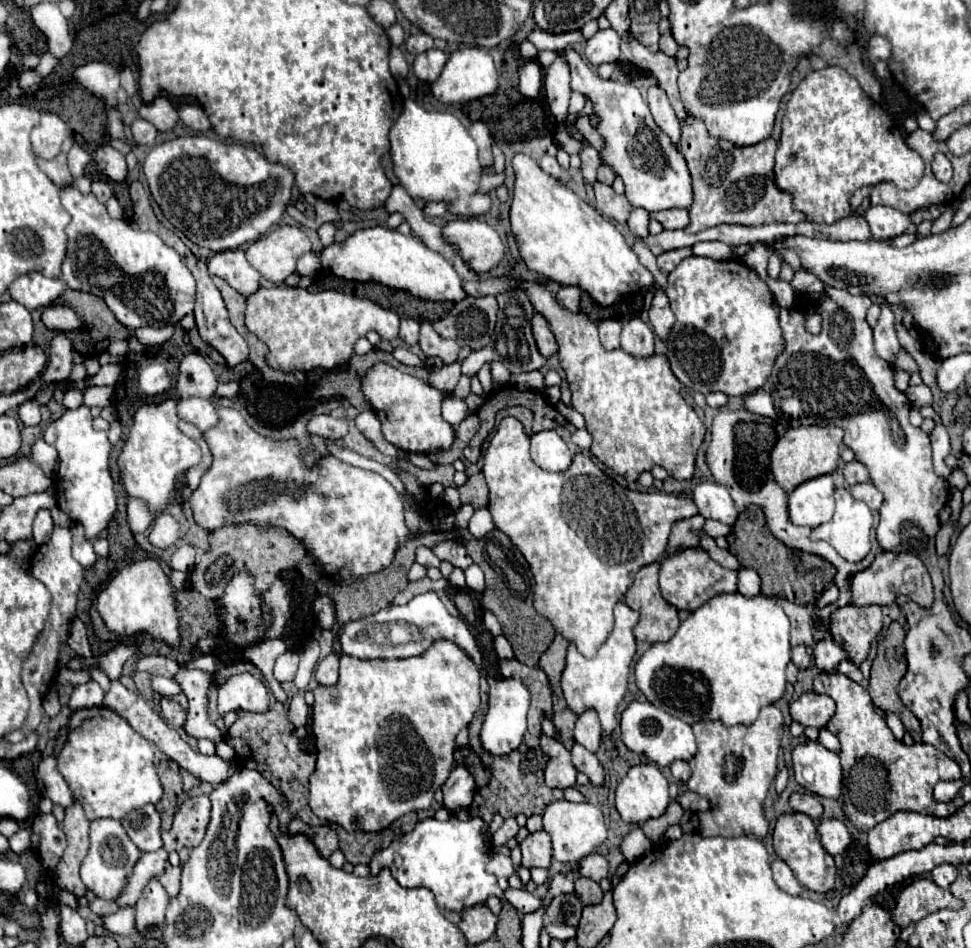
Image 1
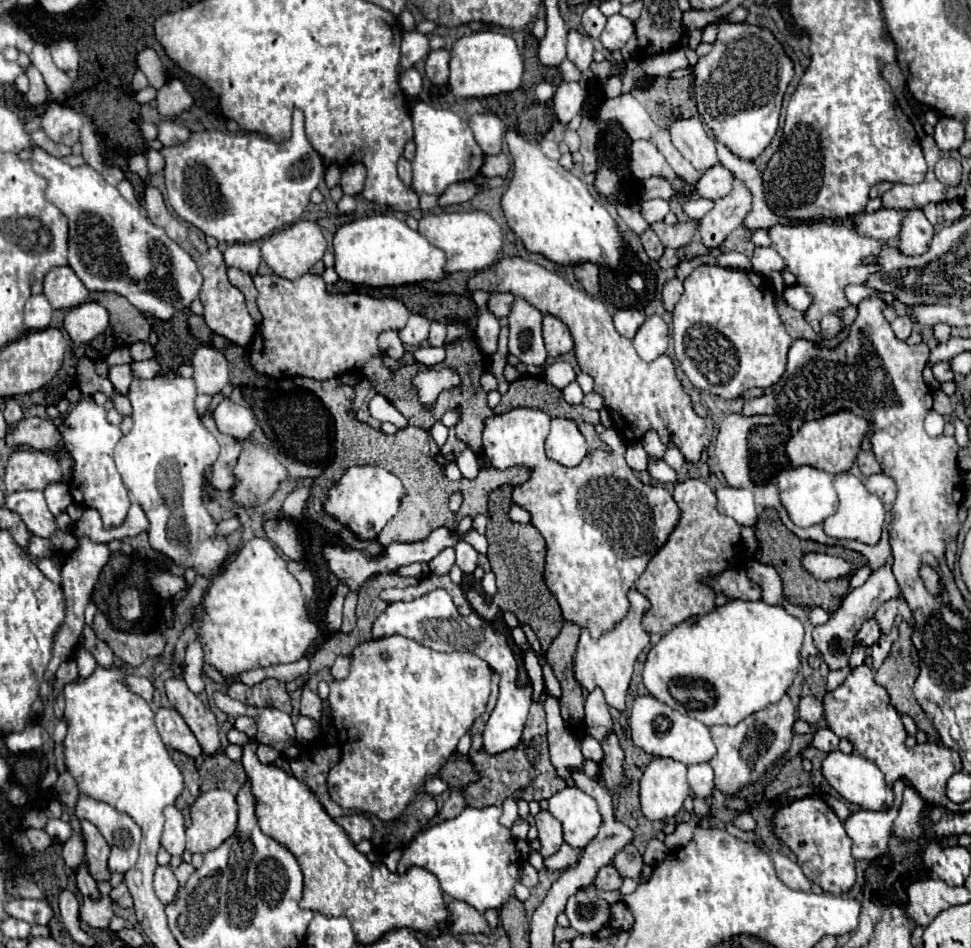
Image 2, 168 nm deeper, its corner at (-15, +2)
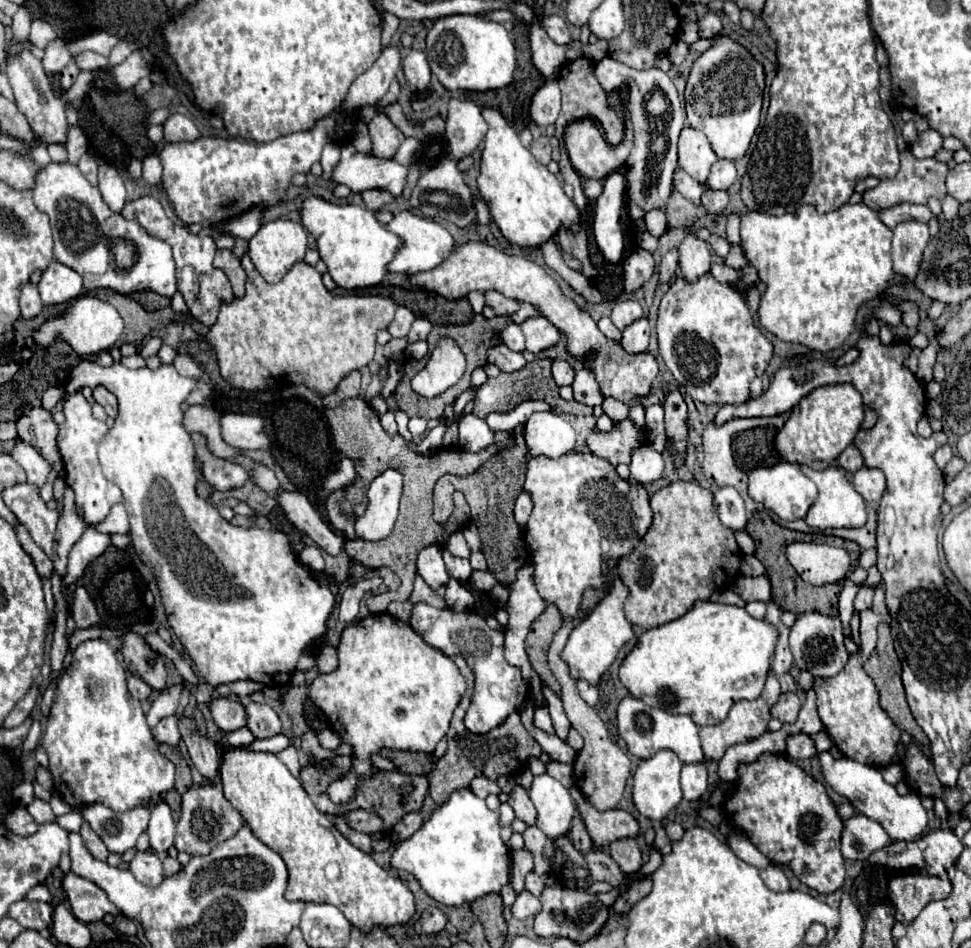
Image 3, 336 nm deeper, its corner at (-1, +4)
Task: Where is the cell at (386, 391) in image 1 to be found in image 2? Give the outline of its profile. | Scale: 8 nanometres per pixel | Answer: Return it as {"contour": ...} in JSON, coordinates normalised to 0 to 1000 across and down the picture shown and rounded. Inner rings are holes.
{"contour":[[[436,390],[436,392],[429,392],[429,397],[423,403],[425,403],[425,409],[429,411],[432,424],[438,430],[446,430],[454,411],[471,405],[471,397],[467,397],[464,390]]]}

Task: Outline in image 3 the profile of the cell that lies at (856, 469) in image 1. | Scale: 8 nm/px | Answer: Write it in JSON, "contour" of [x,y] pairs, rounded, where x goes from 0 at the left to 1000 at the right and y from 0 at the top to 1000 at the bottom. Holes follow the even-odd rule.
{"contour":[[[876,468],[872,470],[866,481],[862,483],[862,489],[868,494],[868,496],[874,496],[874,498],[883,498],[887,492],[889,492],[889,481],[887,477]]]}

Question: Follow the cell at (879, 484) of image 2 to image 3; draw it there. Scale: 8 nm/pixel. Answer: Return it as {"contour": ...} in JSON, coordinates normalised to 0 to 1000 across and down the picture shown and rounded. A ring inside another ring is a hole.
{"contour":[[[887,494],[881,498],[878,504],[881,517],[891,525],[893,532],[905,532],[909,519],[911,519],[911,500],[903,494]]]}

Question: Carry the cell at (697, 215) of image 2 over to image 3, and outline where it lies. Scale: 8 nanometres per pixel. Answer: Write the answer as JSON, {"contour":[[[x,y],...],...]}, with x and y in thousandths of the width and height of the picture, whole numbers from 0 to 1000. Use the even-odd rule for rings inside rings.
{"contour":[[[726,198],[722,213],[724,213],[724,217],[726,217],[728,224],[740,226],[740,224],[745,224],[749,219],[751,205],[749,205],[749,200],[732,200],[732,198]]]}

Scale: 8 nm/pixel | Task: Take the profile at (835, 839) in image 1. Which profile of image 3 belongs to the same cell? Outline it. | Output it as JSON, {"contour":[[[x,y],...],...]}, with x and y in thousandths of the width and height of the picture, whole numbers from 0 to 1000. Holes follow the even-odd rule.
{"contour":[[[889,859],[870,865],[870,876],[866,882],[866,899],[874,907],[893,907],[897,899],[918,890],[916,880],[909,871]]]}

